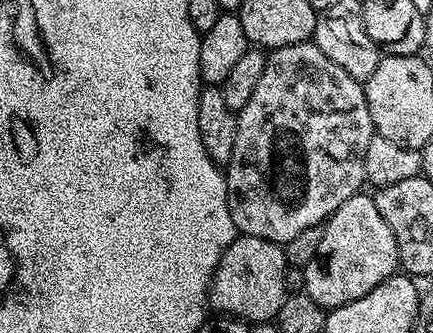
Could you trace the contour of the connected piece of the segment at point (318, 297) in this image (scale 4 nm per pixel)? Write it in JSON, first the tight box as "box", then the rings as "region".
{"box":[302,194,399,309],"region":[[[356,194],[348,198],[323,224],[321,246],[313,262],[302,269],[302,287],[310,300],[325,309],[340,308],[381,286],[385,278],[396,275],[399,251],[389,222],[381,218],[374,195]]]}

